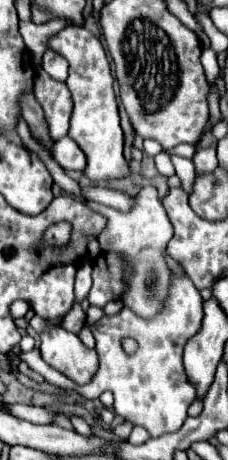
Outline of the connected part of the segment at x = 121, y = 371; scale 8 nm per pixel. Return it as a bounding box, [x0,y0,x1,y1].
[20,276,204,436]

